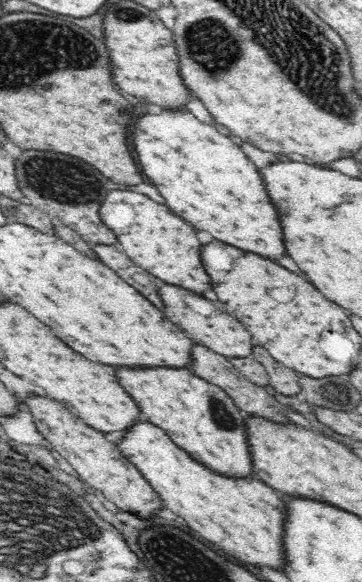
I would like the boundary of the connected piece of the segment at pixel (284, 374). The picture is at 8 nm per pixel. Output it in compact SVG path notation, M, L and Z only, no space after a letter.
M255 346L254 350L253 357L264 365L268 373L269 384L271 384L279 394L285 396L303 396L303 389L300 385L302 375L299 372L290 370L290 368L286 368L286 366L280 362L277 362L265 348Z

